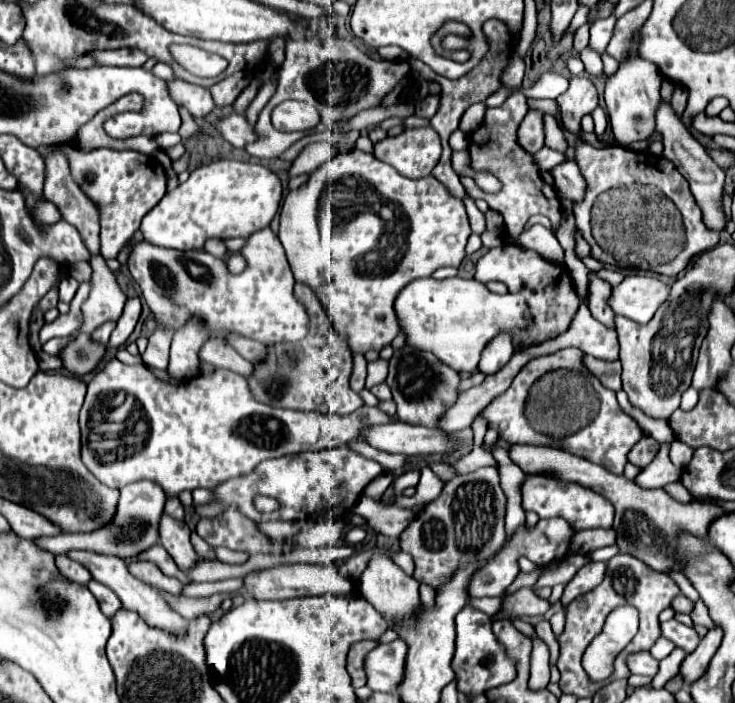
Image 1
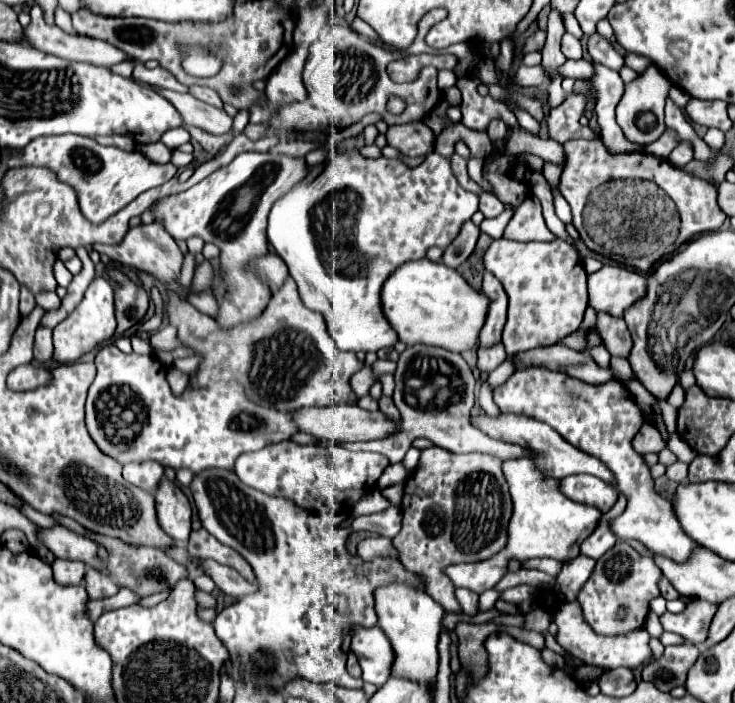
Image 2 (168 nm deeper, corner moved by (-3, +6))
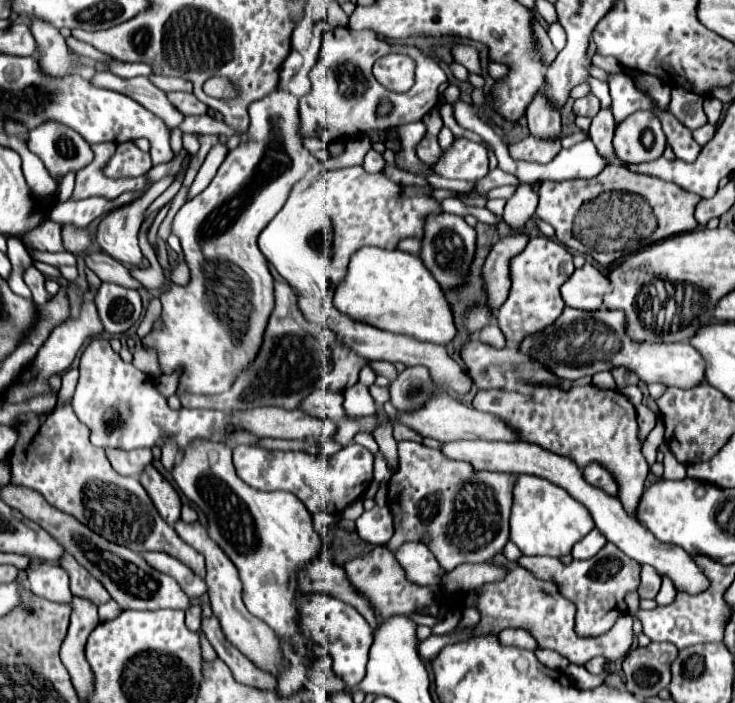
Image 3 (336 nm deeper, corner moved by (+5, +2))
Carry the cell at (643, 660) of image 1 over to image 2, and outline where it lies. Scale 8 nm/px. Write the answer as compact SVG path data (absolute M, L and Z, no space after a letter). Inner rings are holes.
M555 600L555 610L553 610L553 616L555 616L555 624L557 624L557 642L567 650L571 652L573 656L581 658L585 664L591 664L591 666L601 666L601 668L619 668L619 666L625 666L625 668L641 668L645 666L647 662L653 660L653 652L651 652L651 646L649 646L649 632L647 630L637 630L633 634L623 634L623 636L617 636L617 638L601 638L599 634L593 634L593 630L585 624L585 620L581 618L581 608L577 606L577 602L563 602L563 600Z

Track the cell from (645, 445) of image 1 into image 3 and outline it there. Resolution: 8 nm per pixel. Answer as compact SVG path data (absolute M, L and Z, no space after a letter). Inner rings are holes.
M645 404L637 406L637 422L639 422L639 438L645 440L645 436L655 428L659 414L653 412L651 408L647 408Z

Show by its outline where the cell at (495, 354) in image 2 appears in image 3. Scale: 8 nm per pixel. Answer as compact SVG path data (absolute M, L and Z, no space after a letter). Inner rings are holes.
M497 324L487 326L485 330L481 330L479 340L485 342L485 344L491 344L491 346L495 346L495 348L503 348L503 346L505 346L505 336L503 336L503 332L499 330Z

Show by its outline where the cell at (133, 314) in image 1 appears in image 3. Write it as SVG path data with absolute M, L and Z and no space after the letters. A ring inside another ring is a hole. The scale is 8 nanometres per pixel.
M103 282L97 296L95 306L99 312L99 320L103 330L109 334L123 334L133 324L137 324L141 316L141 298L133 288L123 288L113 282Z

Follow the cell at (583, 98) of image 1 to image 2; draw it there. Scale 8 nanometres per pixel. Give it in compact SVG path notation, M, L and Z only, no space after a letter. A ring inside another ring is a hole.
M571 92L565 96L565 102L557 108L553 108L547 116L547 126L551 140L565 144L573 138L585 138L585 140L599 140L603 142L599 132L593 132L589 127L581 126L579 118L585 114L587 106L587 94L583 92Z

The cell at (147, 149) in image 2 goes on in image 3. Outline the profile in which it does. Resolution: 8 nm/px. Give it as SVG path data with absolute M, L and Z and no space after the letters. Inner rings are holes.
M123 142L117 144L117 150L103 168L103 174L109 178L135 178L147 174L151 166L153 164L147 152L141 152L133 142Z

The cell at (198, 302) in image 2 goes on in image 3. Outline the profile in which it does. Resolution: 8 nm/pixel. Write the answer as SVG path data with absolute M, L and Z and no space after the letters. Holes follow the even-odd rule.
M161 266L151 268L129 268L129 274L145 288L161 288L163 286L163 274Z

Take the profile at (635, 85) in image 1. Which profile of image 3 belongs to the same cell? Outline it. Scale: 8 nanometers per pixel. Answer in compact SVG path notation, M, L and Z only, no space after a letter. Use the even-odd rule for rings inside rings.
M653 112L631 114L619 124L613 138L615 154L625 166L653 162L663 156L665 146L661 122Z

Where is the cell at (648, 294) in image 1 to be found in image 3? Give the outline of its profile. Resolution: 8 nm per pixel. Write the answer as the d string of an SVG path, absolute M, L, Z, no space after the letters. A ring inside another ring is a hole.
M593 264L577 268L561 286L561 298L565 306L581 310L599 310L603 306L603 294L607 292L609 278Z

